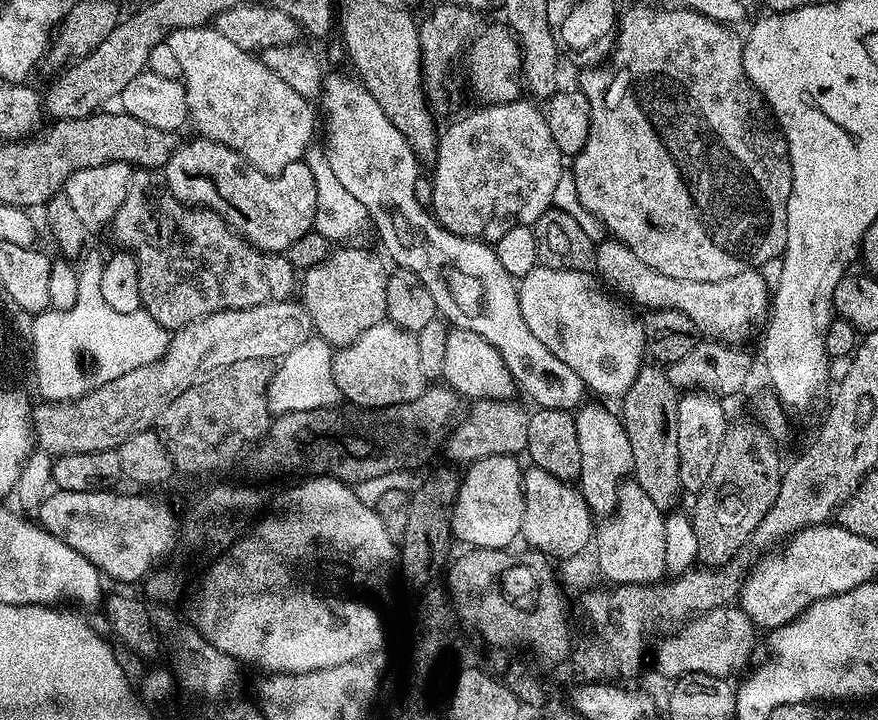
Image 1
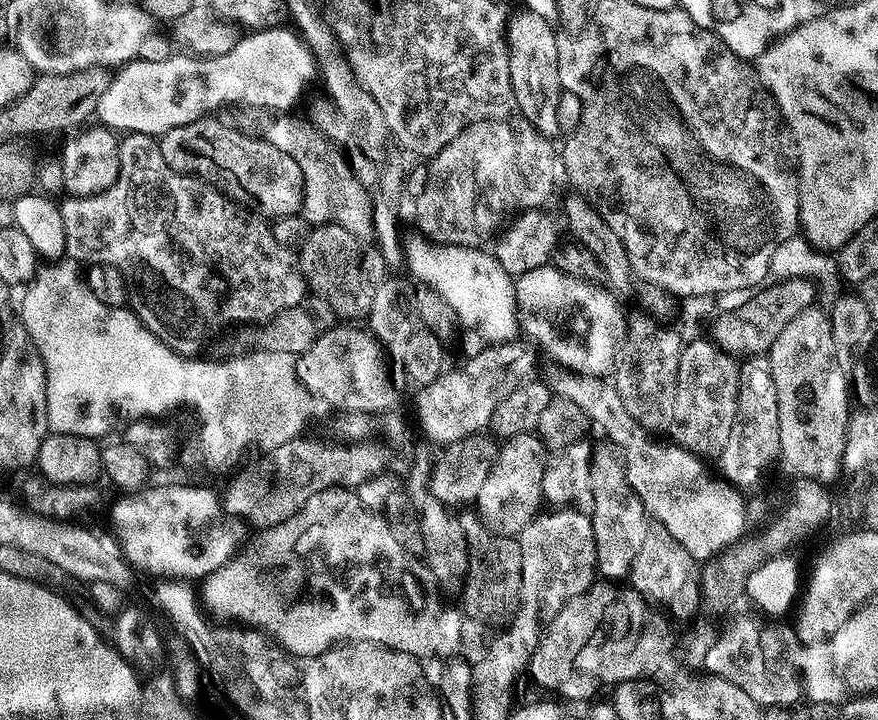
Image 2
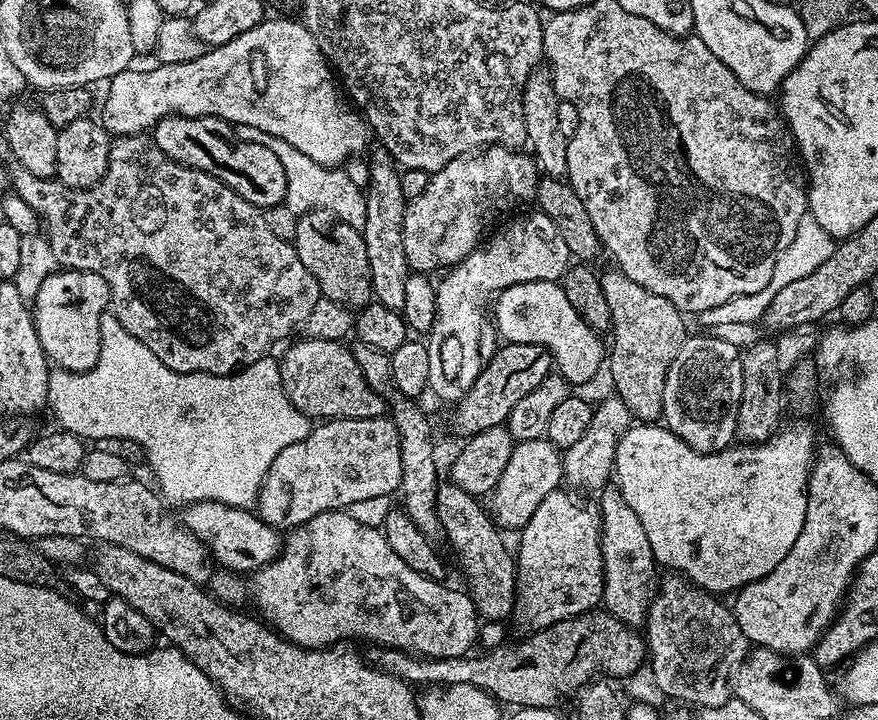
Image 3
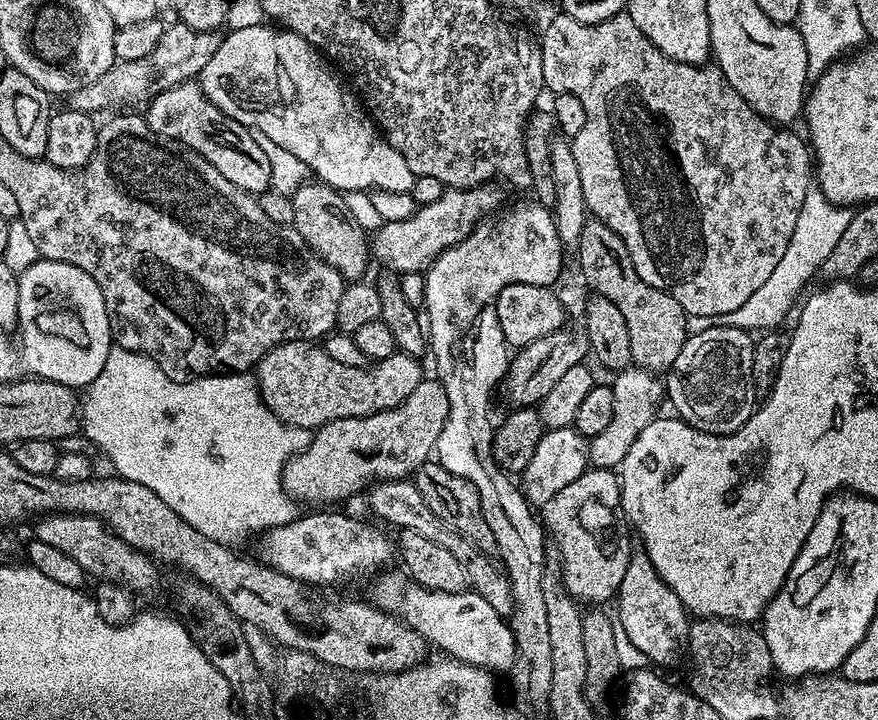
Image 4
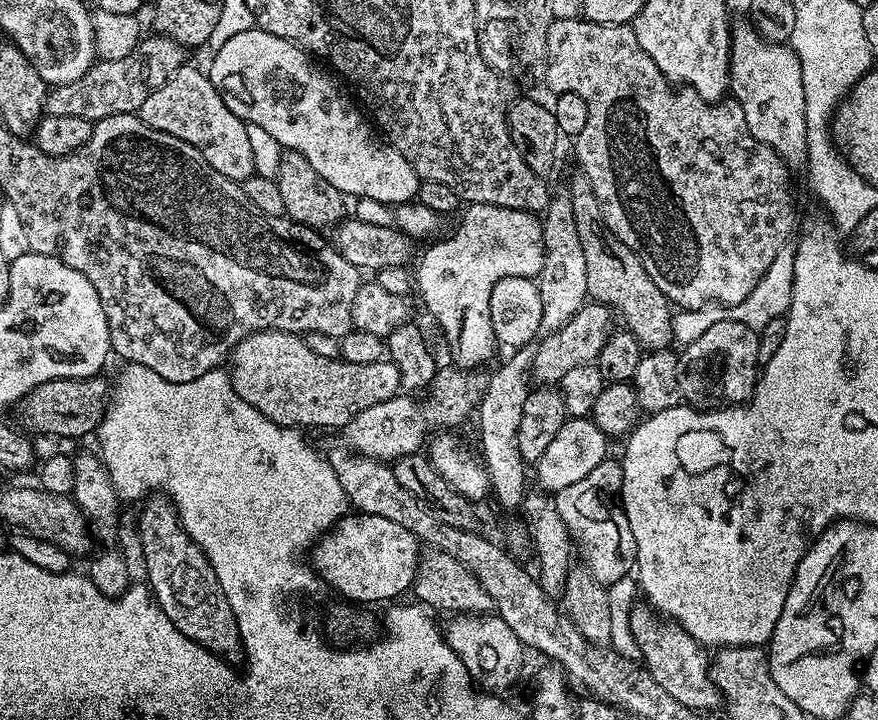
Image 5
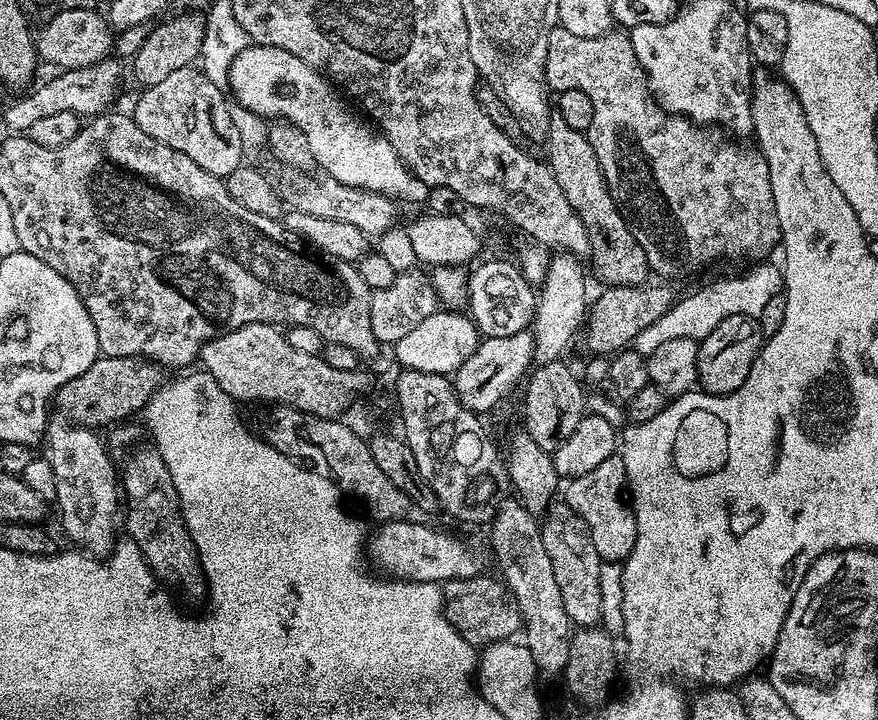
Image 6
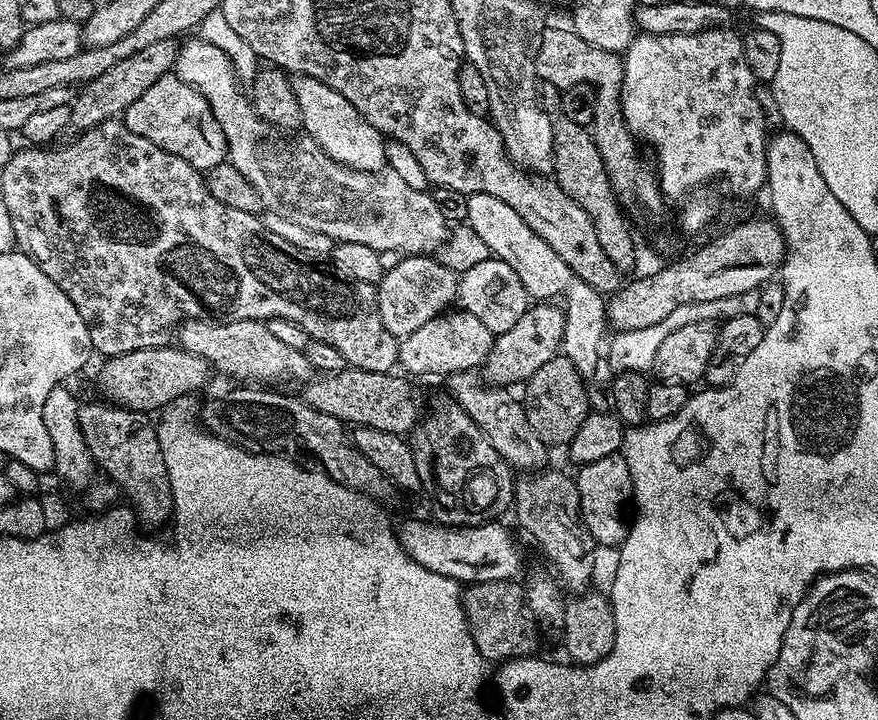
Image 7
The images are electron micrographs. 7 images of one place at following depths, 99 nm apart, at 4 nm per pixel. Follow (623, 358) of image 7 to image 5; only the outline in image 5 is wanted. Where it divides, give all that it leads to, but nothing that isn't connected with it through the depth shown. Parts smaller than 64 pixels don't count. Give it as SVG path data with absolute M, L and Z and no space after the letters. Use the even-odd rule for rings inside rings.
M785 250L766 270L764 277L750 290L750 294L742 302L737 304L707 304L705 308L686 308L677 311L672 317L672 338L677 345L683 346L694 342L694 338L706 334L710 326L718 322L742 322L751 328L762 330L774 318L779 316L787 317L788 307L792 301L792 279L794 278L794 255L791 251Z

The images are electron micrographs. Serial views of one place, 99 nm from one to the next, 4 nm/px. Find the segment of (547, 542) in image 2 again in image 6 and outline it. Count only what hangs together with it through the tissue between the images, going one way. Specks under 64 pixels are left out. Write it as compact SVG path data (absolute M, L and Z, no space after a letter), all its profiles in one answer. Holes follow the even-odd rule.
M614 454L606 458L594 470L575 477L568 488L566 503L584 520L593 536L594 546L603 561L623 562L628 559L636 541L636 516L632 513L631 503L626 499L628 475L624 457Z

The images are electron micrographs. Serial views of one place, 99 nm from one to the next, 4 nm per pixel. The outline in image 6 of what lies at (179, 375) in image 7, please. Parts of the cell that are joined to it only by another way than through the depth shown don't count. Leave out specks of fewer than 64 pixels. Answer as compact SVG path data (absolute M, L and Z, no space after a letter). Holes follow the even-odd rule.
M101 355L85 372L78 374L70 382L66 382L56 391L54 404L57 404L59 415L63 416L73 424L93 430L107 429L109 426L115 426L121 422L127 421L132 416L139 413L149 398L161 388L165 383L165 369L154 363L153 360L146 360L143 356L105 356Z

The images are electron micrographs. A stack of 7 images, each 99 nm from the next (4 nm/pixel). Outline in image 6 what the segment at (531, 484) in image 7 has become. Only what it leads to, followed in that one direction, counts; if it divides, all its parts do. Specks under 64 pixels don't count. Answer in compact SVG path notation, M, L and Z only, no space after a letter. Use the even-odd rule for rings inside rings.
M564 502L550 504L540 525L540 537L550 557L554 578L557 579L558 590L561 591L562 604L566 609L569 621L579 627L597 625L602 619L600 568L603 560L598 554L597 547L594 546L589 527Z

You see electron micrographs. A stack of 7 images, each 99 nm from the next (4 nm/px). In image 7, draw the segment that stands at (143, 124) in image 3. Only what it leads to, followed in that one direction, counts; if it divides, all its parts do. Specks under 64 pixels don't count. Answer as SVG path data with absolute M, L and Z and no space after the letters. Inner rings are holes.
M309 76L293 79L291 83L298 105L298 116L304 119L303 131L331 160L356 172L376 174L385 167L385 137L374 126L365 122L362 114L358 114L358 110L354 110L354 106L350 106L350 102L346 102L346 98L338 94L338 90Z

